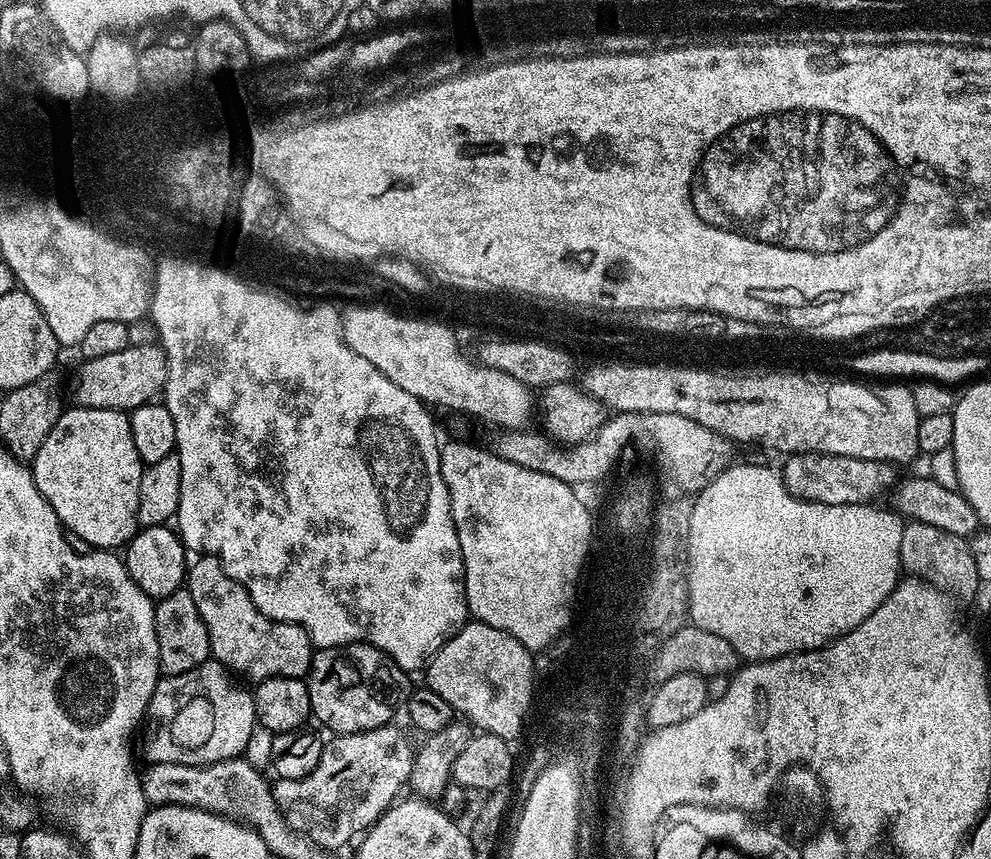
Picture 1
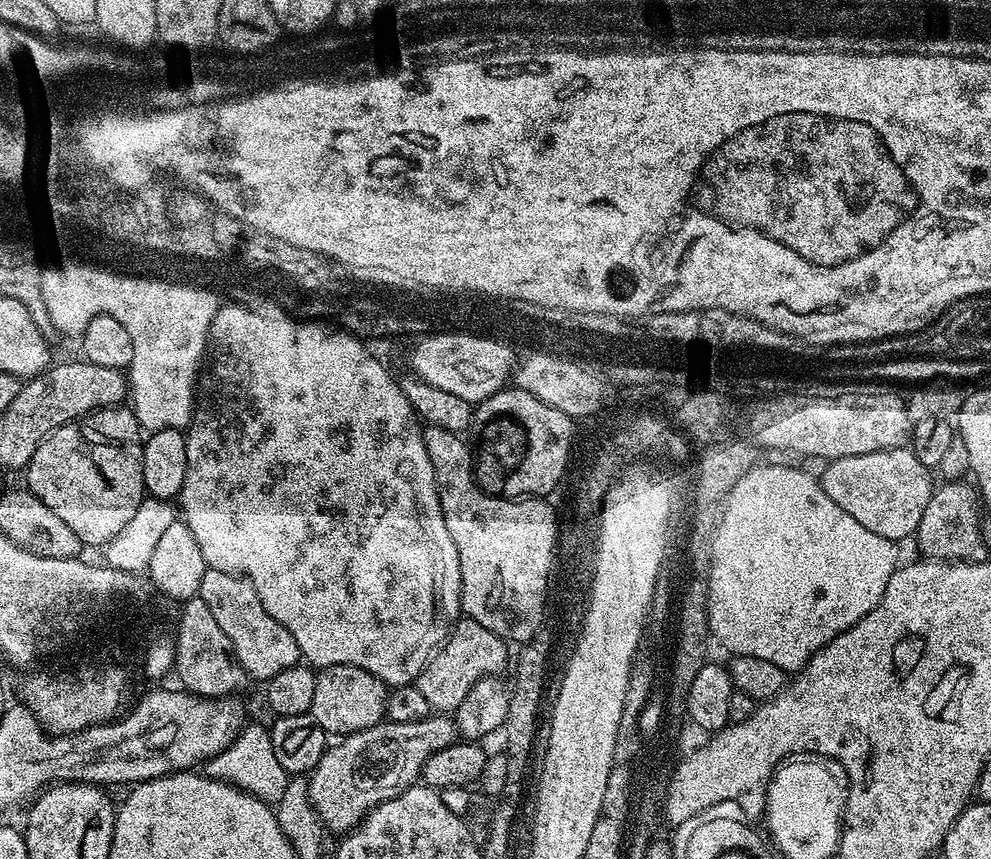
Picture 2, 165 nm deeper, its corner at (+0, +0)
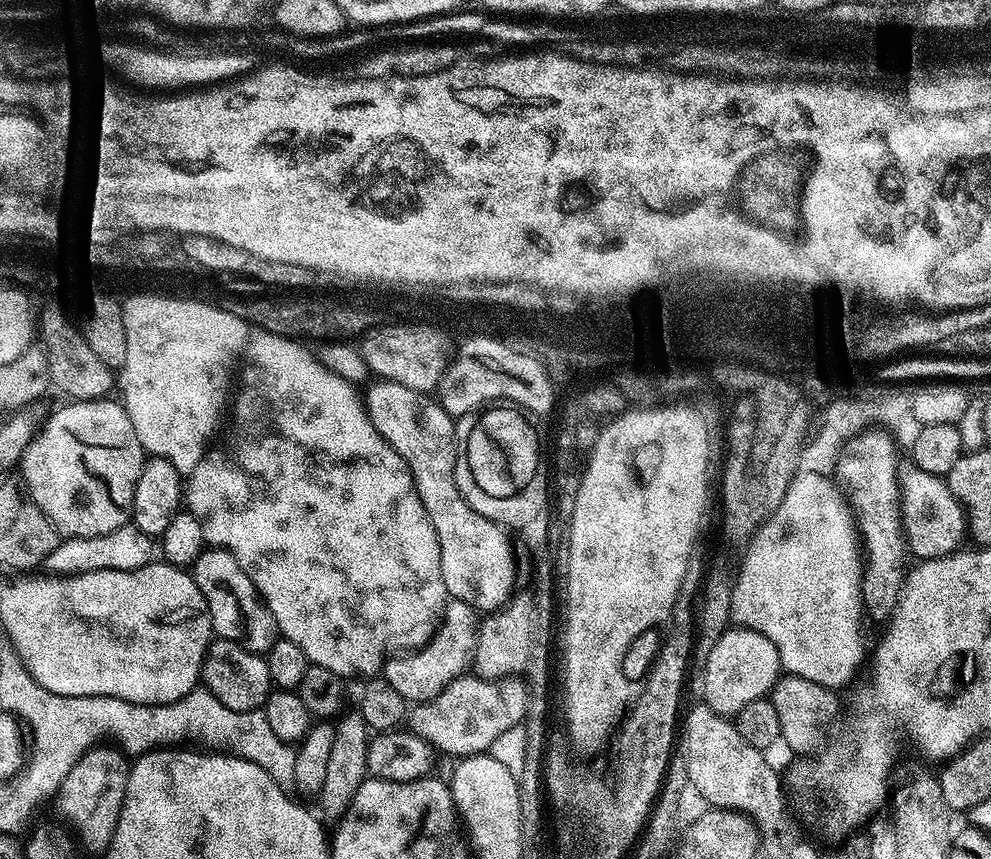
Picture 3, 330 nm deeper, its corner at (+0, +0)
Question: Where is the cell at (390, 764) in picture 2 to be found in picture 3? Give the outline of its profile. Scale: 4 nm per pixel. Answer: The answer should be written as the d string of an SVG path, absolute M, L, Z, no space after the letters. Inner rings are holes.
M465 674L450 682L433 700L411 705L406 724L437 753L444 755L445 752L455 758L478 756L487 753L494 738L510 730L510 726L524 723L527 700L528 690L523 679L481 680L475 674Z

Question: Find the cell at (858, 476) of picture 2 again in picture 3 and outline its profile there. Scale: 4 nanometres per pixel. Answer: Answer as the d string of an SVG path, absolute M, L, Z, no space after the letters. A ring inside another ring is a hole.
M901 463L898 468L900 523L904 526L907 547L917 561L933 560L957 551L966 540L966 513L954 498L947 479L926 474L918 465Z

